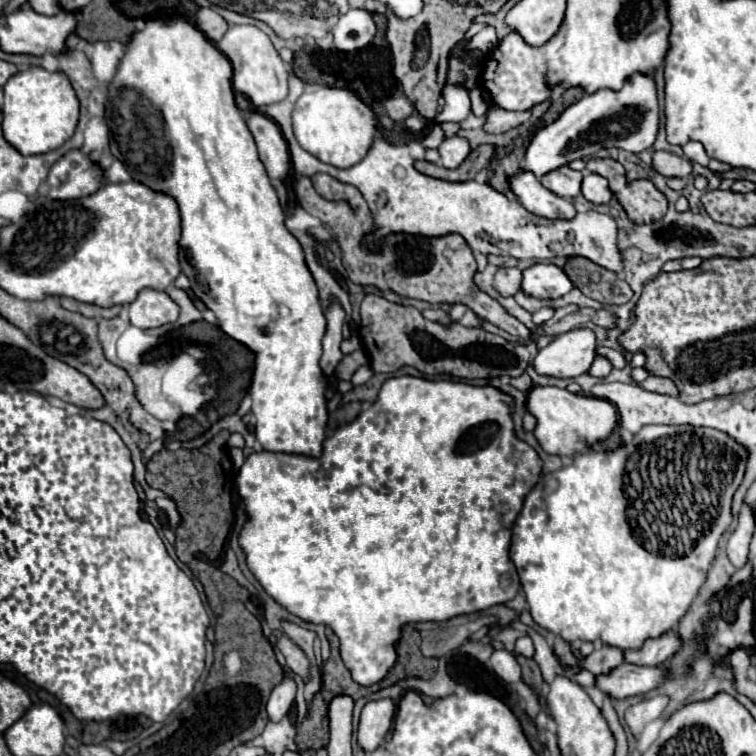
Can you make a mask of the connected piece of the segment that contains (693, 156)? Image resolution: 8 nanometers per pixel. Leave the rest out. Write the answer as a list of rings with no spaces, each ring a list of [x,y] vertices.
[[[688,141],[684,147],[684,155],[692,161],[692,163],[698,163],[698,165],[708,165],[708,161],[710,161],[710,157],[706,155],[706,151],[704,151],[704,147],[698,143],[698,141]]]

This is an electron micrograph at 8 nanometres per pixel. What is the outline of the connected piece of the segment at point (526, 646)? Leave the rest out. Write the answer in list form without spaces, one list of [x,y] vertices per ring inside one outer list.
[[[520,637],[520,639],[516,641],[516,653],[518,653],[518,655],[524,655],[524,657],[534,657],[532,639],[530,639],[530,637]]]

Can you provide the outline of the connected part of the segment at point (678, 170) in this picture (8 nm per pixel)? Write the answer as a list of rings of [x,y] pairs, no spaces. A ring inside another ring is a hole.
[[[668,151],[654,153],[654,169],[664,177],[688,177],[692,173],[692,165],[686,157],[678,157]]]

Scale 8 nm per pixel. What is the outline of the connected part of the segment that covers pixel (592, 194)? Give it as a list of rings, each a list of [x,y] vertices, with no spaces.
[[[584,173],[582,195],[594,205],[604,205],[604,203],[610,203],[610,199],[612,199],[608,181],[596,173]]]

